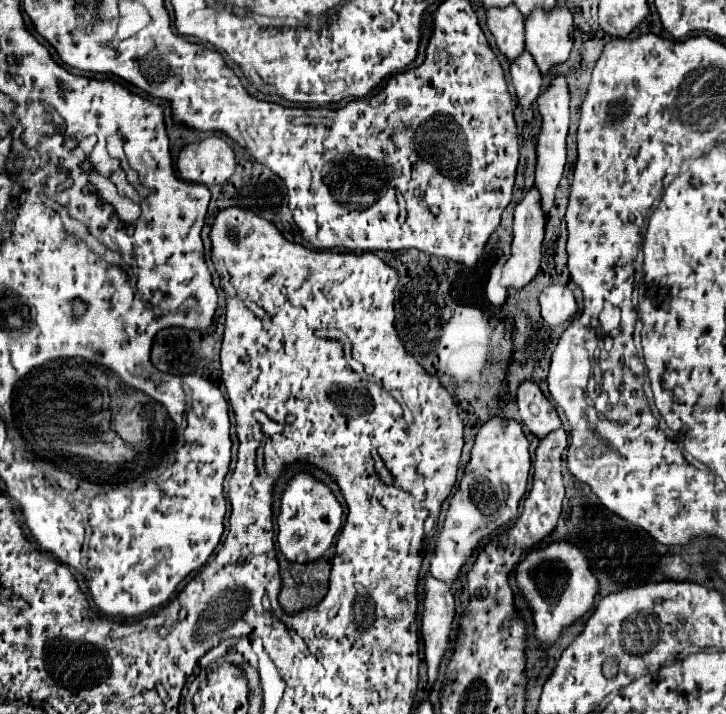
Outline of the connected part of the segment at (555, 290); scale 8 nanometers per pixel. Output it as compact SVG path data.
M547 286L539 296L539 304L541 316L549 326L559 326L577 312L573 292L565 286Z

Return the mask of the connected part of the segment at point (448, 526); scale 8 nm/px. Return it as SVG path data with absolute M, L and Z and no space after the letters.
M491 418L481 426L475 436L471 460L451 498L443 532L437 536L437 548L431 560L431 574L437 580L453 584L461 566L475 554L479 542L519 516L519 502L527 492L530 469L529 442L519 422Z

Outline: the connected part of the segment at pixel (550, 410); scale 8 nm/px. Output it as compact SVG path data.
M523 382L517 390L517 404L523 424L539 440L551 434L553 430L561 428L561 420L555 406L543 396L537 384Z

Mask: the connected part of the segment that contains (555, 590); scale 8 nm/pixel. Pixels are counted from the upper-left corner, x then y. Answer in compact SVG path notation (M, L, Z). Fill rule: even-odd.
M553 542L545 550L531 552L517 566L517 584L535 612L535 634L543 644L555 642L561 628L581 618L593 604L599 582L591 574L583 552L567 542Z

